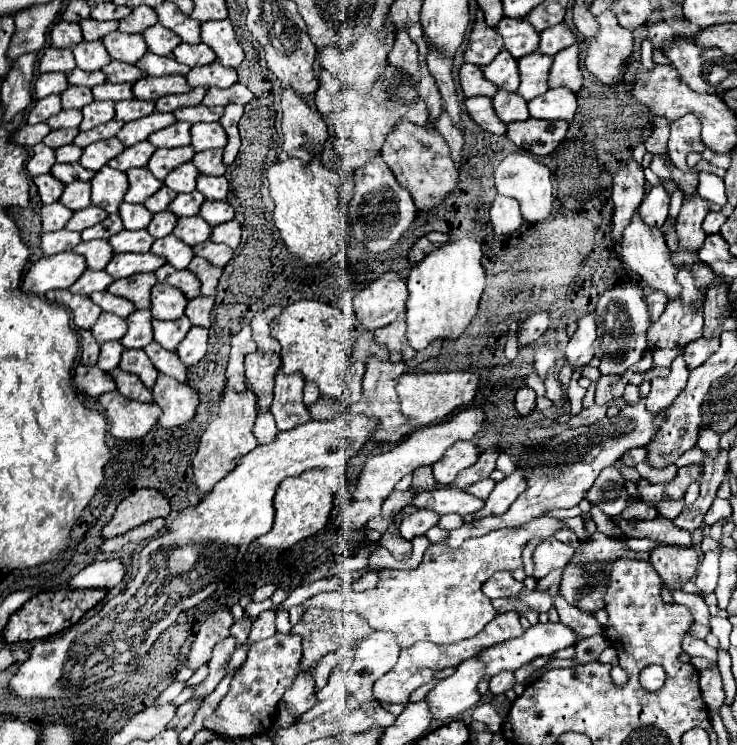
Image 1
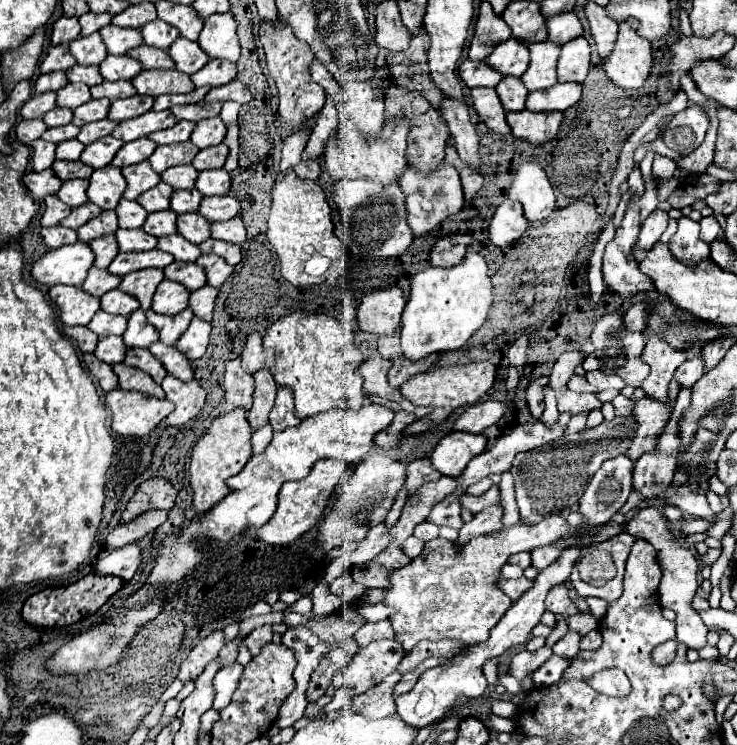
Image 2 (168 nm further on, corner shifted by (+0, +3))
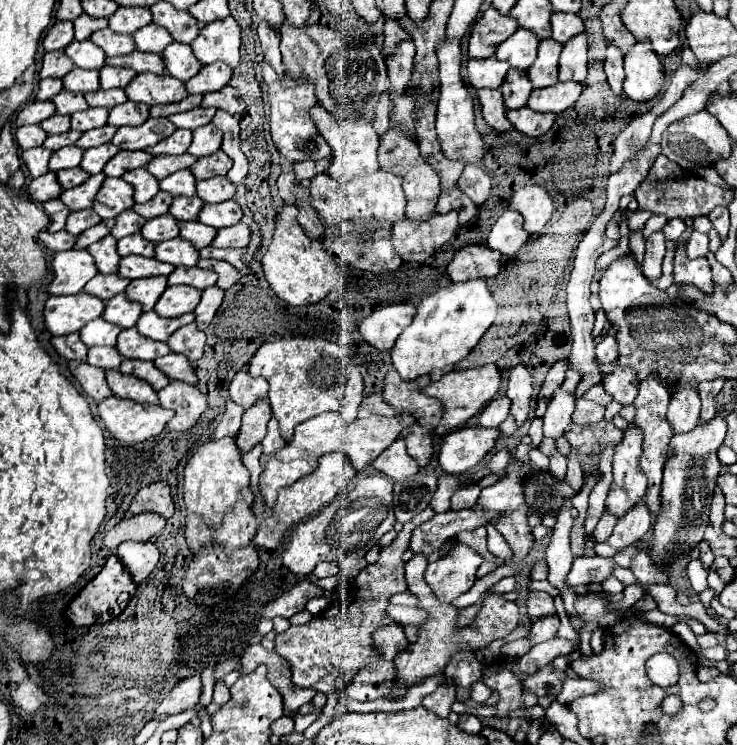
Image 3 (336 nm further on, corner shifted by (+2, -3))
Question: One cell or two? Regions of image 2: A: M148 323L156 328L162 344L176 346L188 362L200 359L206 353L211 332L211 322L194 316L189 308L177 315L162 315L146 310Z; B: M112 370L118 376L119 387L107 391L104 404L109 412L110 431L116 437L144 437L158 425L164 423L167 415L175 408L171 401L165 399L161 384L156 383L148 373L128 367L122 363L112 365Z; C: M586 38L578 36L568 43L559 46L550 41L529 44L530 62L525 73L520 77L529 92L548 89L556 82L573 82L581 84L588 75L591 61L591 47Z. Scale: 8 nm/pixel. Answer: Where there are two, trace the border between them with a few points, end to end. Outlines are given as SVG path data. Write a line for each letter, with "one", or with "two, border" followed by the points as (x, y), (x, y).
A: two, border (195, 316), (175, 342), (176, 345)
B: two, border (119, 386), (128, 390), (138, 390), (154, 397), (164, 398)
C: two, border (561, 46), (556, 61), (557, 81)

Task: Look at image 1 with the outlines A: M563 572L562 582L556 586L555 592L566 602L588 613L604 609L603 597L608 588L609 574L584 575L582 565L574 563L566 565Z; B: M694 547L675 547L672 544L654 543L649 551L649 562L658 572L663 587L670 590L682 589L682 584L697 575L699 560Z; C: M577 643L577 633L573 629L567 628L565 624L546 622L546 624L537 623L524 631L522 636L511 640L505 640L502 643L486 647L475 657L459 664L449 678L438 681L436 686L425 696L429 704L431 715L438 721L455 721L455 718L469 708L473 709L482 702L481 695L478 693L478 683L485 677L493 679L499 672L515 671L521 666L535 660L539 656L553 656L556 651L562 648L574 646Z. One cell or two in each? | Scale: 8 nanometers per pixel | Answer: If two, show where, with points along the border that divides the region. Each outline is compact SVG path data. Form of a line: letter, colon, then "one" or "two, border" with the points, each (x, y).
A: one
B: one
C: one

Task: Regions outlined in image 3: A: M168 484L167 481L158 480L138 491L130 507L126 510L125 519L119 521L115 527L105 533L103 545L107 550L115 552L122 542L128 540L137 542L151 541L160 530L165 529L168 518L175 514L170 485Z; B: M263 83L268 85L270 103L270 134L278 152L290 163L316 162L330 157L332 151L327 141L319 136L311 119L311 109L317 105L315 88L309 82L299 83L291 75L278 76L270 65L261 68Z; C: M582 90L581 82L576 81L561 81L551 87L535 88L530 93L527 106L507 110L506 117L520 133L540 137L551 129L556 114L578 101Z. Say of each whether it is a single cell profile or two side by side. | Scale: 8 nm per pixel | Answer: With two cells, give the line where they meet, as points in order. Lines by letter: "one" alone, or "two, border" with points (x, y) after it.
A: two, border (125, 518), (139, 512), (150, 511), (159, 514), (166, 520)
B: one
C: two, border (527, 106), (533, 110), (553, 112), (555, 114)

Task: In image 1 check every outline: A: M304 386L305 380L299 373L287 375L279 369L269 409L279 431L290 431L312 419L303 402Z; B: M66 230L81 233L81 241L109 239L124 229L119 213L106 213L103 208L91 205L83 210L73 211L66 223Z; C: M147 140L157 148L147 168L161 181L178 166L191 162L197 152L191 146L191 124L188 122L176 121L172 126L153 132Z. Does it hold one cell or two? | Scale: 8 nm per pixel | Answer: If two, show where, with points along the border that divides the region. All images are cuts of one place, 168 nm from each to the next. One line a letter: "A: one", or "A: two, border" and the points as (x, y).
A: one
B: two, border (108, 214), (98, 223), (90, 225), (81, 233)
C: two, border (190, 145), (173, 147), (157, 149)

